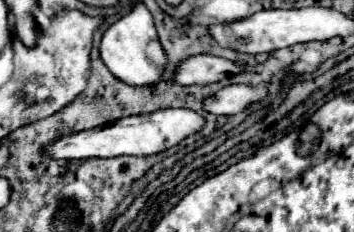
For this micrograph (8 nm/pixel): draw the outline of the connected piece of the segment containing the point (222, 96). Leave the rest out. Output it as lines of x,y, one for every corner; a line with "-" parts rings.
231,84
219,90
215,96
207,98
205,110
217,116
233,116
243,112
247,106
261,102
267,96
265,86
243,86
243,84

